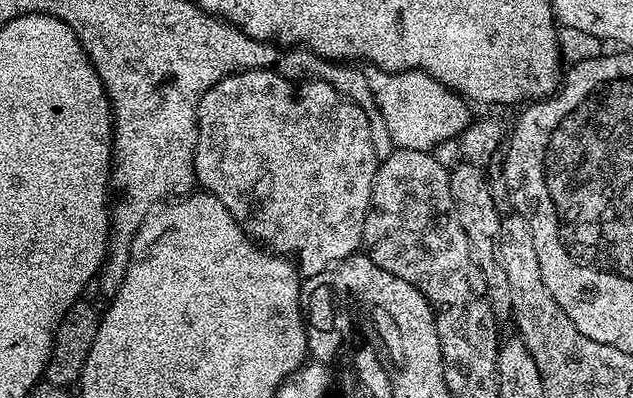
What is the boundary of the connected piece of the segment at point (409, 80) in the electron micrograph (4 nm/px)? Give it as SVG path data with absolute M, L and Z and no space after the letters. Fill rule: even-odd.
M368 66L364 75L366 84L370 84L376 107L382 112L382 120L386 120L393 147L432 152L437 149L435 146L451 138L459 139L464 129L474 121L474 114L468 111L469 103L455 90L449 90L426 72L403 70L392 74L389 70Z

